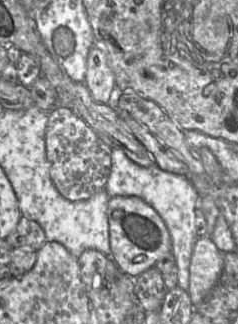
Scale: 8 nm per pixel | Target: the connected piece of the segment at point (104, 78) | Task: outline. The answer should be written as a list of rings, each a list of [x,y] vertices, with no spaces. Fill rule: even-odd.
[[[95,44],[88,54],[84,83],[96,102],[105,104],[109,101],[115,77],[106,54]]]

